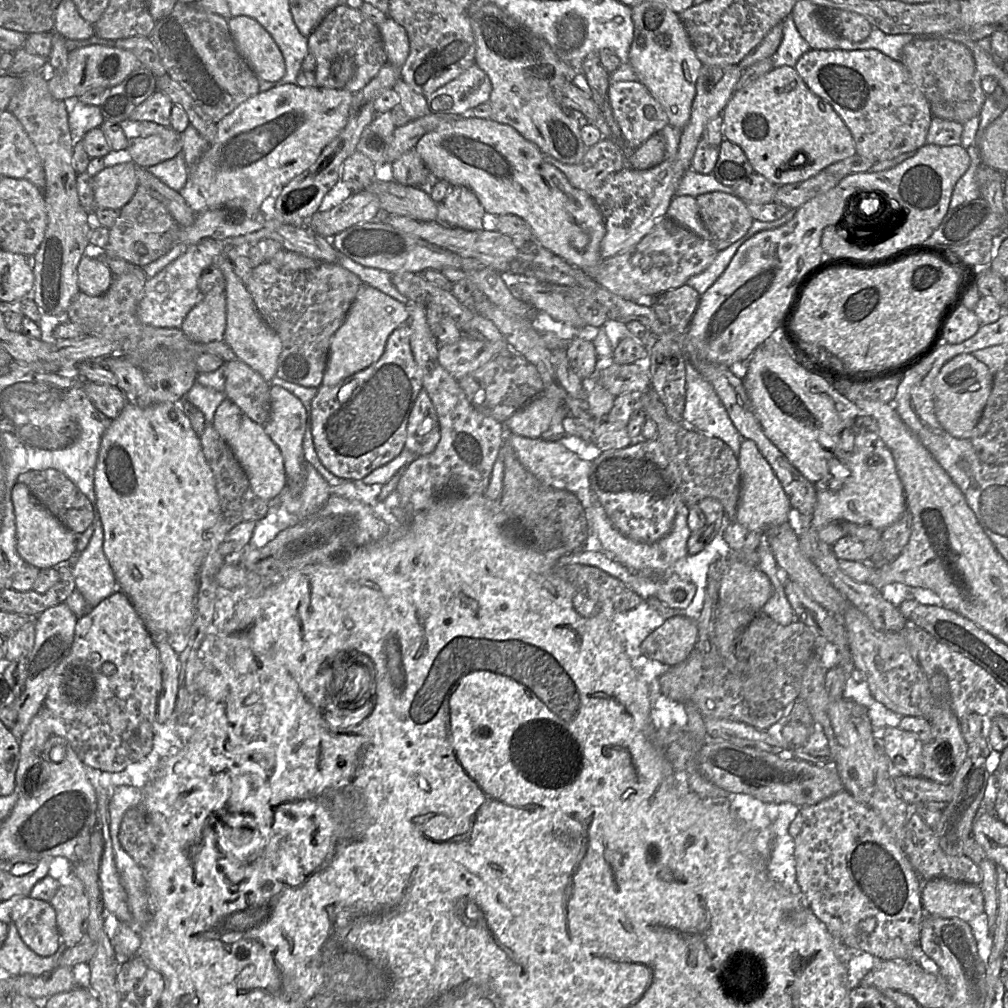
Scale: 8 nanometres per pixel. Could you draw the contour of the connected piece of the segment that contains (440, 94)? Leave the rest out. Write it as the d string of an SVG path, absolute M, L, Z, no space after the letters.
M473 64L454 80L426 97L428 112L466 115L469 110L489 101L491 83L487 74Z

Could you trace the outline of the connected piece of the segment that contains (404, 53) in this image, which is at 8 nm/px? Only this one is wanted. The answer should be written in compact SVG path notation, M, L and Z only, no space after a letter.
M391 17L378 25L387 63L401 69L409 55L409 39L406 30Z

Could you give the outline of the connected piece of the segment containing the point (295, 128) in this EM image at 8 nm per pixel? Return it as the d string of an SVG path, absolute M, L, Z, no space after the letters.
M295 84L278 85L268 91L259 92L257 95L241 103L234 111L217 122L216 137L208 145L199 161L189 168L188 179L198 186L206 200L208 208L225 209L227 211L234 206L236 210L243 212L244 217L256 217L255 213L259 211L261 204L268 196L276 194L280 188L309 168L316 161L322 150L340 134L347 124L352 99L353 93L346 90L325 87L300 87Z

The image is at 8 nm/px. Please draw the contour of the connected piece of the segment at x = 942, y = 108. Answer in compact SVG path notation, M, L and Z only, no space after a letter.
M918 36L904 46L901 63L929 102L933 117L964 124L979 116L986 94L967 46L944 37Z

